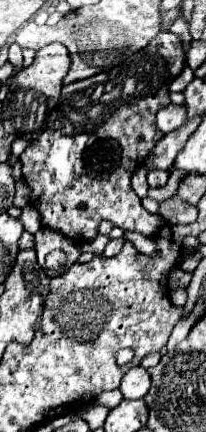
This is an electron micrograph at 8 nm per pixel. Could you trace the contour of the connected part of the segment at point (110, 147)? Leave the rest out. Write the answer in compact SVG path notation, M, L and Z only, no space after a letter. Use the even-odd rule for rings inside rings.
M159 32L149 46L131 54L123 64L99 72L91 78L63 86L57 108L51 110L43 134L33 140L19 156L23 164L23 178L31 190L31 204L41 214L41 226L57 230L75 242L95 240L97 228L103 220L113 222L123 230L135 230L143 236L153 236L165 224L159 214L149 214L141 206L141 198L131 188L131 176L143 164L155 142L163 136L155 128L157 110L171 104L169 84L185 68L185 48L181 36L173 32Z

